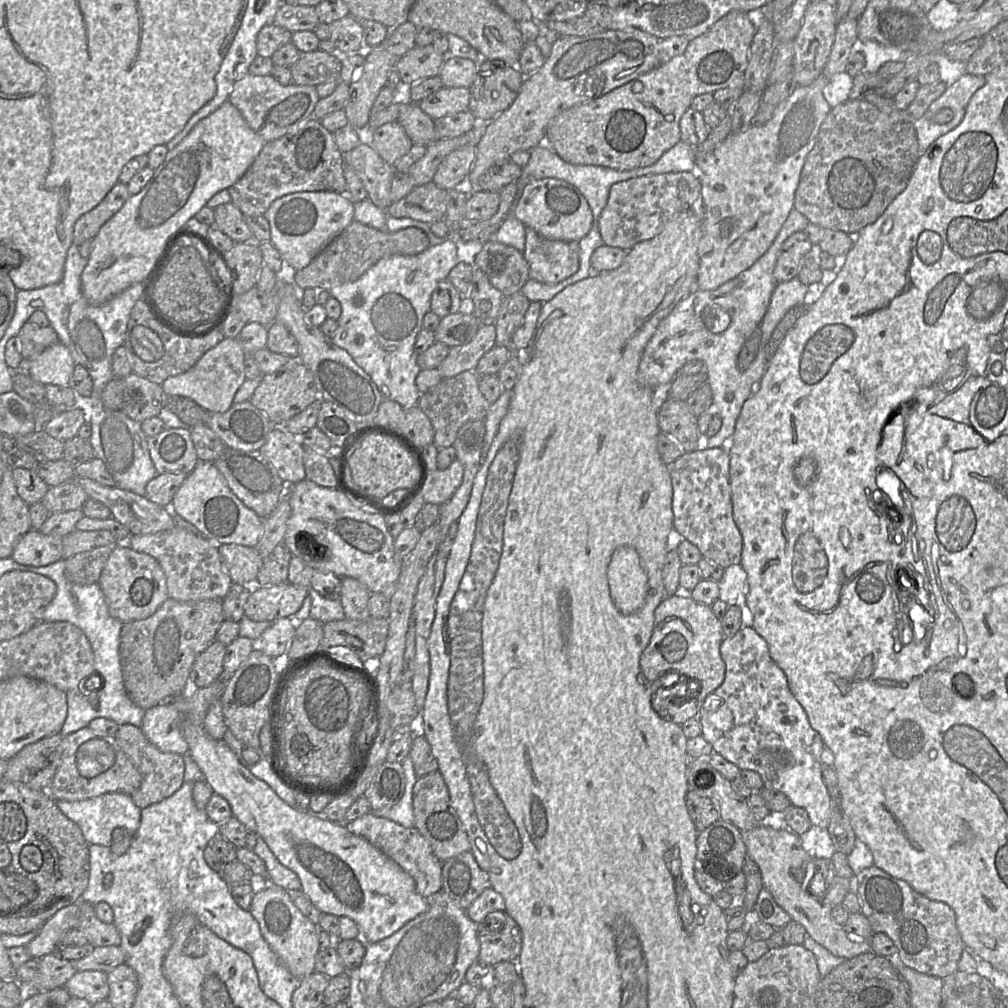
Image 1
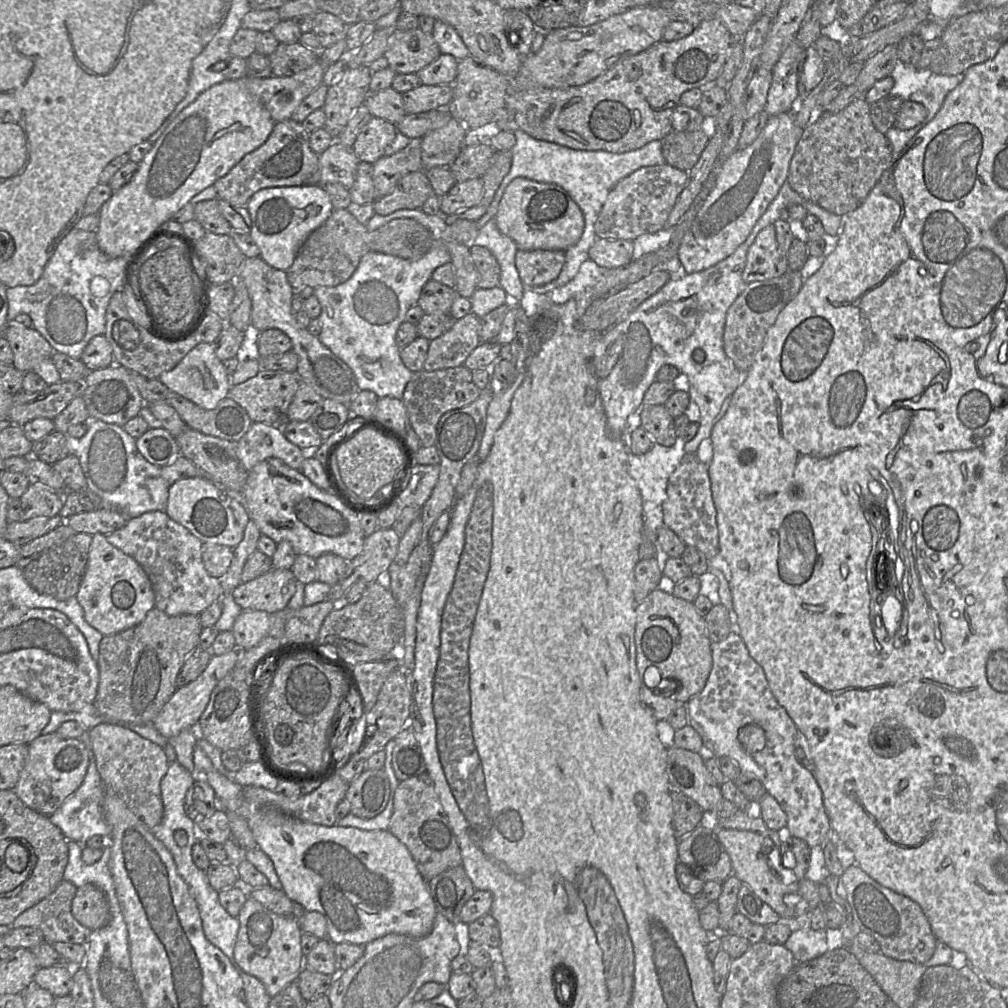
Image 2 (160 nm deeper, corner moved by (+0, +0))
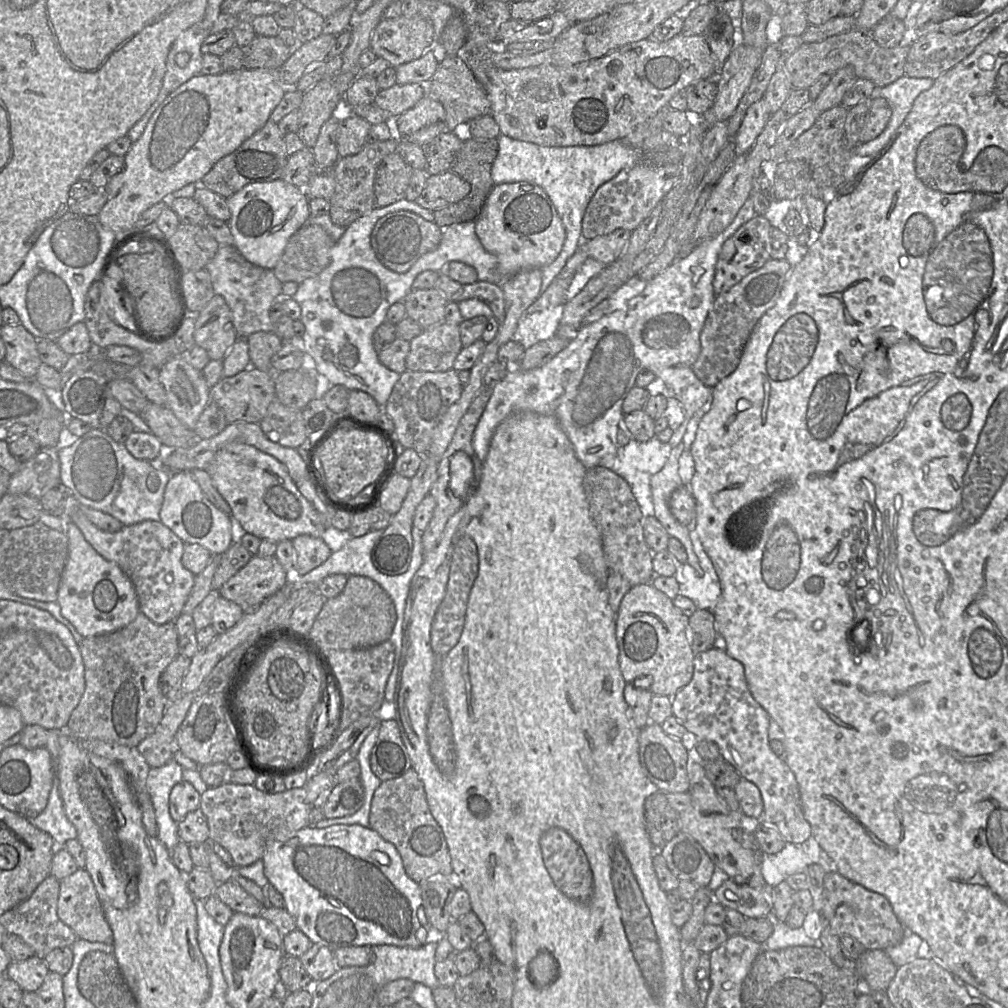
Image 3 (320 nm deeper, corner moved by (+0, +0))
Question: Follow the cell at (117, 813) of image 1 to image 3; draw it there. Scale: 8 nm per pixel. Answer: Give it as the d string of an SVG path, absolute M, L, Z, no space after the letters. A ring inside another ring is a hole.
M56 780L45 809L38 816L29 820L35 827L51 835L57 846L63 847L68 840L77 838L77 830L65 813Z

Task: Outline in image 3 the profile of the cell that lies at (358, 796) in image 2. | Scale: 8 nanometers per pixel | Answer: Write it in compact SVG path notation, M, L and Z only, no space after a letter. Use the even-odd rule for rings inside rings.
M359 778L337 784L322 808L324 818L340 818L354 814L364 803L364 789Z

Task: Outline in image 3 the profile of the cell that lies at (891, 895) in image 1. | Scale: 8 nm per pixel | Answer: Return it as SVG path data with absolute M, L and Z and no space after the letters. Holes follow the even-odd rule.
M837 871L830 872L825 877L823 896L824 905L820 914L824 919L824 928L828 927L831 933L838 936L848 935L857 939L867 950L886 950L900 943L906 934L906 928L899 921L891 904L883 895L866 889Z

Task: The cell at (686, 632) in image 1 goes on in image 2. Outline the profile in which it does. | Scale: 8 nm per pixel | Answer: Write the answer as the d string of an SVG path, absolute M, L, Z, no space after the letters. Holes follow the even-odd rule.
M653 590L636 607L636 663L641 685L647 676L660 675L662 680L655 688L662 690L664 696L687 703L698 695L706 685L712 670L712 643L709 639L705 619L699 614L693 602L677 597L663 590Z

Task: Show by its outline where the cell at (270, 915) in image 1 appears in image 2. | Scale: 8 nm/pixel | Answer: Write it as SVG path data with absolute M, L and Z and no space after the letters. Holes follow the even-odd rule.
M252 898L247 899L237 918L240 925L234 962L240 970L259 979L272 998L294 983L305 966L300 943L303 932L297 920L277 915Z

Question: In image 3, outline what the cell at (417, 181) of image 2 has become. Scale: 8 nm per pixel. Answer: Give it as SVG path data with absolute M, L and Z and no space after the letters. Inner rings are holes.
M398 153L384 157L374 179L375 207L384 207L405 198L413 168Z

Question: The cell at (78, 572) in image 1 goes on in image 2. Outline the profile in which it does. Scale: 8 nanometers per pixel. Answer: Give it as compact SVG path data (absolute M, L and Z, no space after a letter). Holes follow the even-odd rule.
M75 533L62 543L44 550L36 559L22 568L26 581L37 592L58 600L75 596L85 573L91 541L92 535Z

